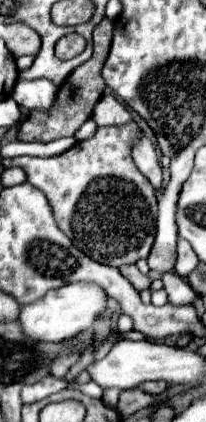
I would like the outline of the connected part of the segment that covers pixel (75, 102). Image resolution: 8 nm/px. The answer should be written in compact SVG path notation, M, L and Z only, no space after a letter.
M104 17L96 25L96 29L94 29L94 55L92 55L92 61L82 63L80 67L76 67L70 73L70 77L58 89L58 95L56 95L56 99L54 99L54 103L52 103L52 107L48 111L38 111L36 109L36 111L32 111L28 115L26 121L22 121L18 125L22 141L42 141L42 143L48 143L48 141L54 141L58 137L70 137L92 115L92 109L98 103L98 99L102 97L102 89L106 87L100 71L104 67L104 61L106 61L110 45L112 45L112 31L114 31L114 23L108 17Z

